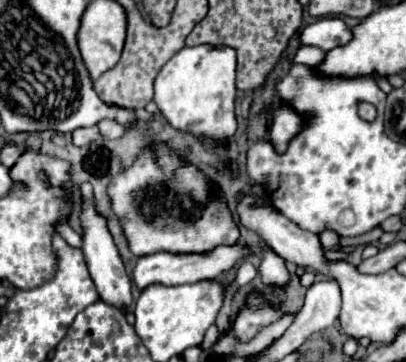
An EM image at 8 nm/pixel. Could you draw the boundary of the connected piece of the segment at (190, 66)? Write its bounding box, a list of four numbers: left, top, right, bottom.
[154,44,236,138]

